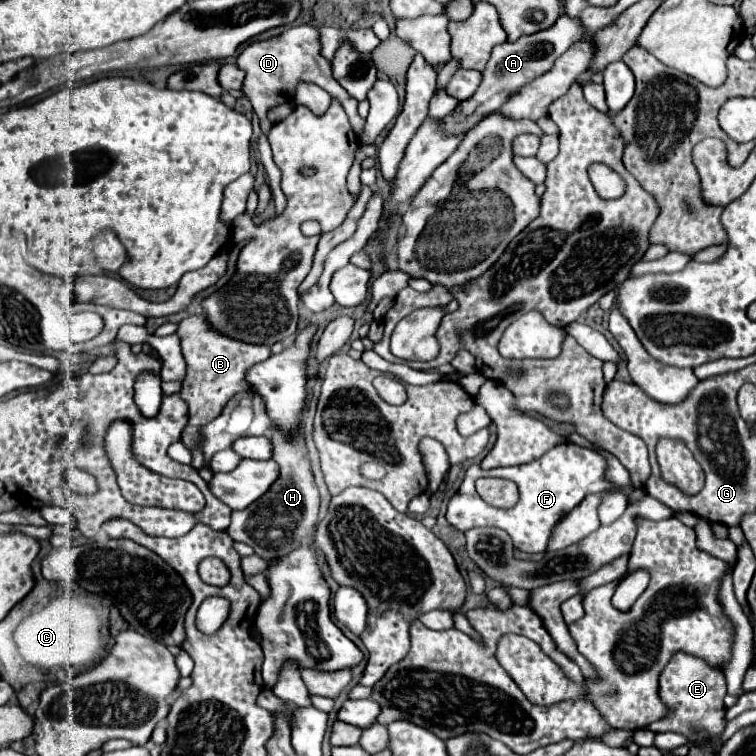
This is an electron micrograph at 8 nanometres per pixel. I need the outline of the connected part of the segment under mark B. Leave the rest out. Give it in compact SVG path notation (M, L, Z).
M204 315L186 317L178 325L178 337L182 341L182 353L186 357L188 373L182 381L182 391L178 393L188 405L188 425L204 427L208 421L214 421L224 405L236 395L252 391L252 385L246 381L246 371L270 357L268 345L248 345L244 341L236 341L224 337L224 333L212 329Z

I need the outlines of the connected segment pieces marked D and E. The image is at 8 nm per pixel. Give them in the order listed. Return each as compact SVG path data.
M298 25L298 27L288 27L282 35L272 37L268 41L262 43L250 43L244 47L244 51L238 55L238 65L240 69L246 71L246 79L244 79L244 87L242 91L246 93L246 97L250 99L254 113L260 119L260 127L264 133L268 133L272 129L272 123L268 121L266 113L282 103L288 103L288 95L290 101L294 97L296 85L300 81L306 83L314 83L318 87L322 87L324 91L328 91L332 97L342 101L342 107L346 109L352 127L356 129L356 133L360 135L362 127L364 127L364 119L358 115L358 101L354 97L348 95L348 91L344 91L338 81L332 77L332 65L328 59L324 59L320 55L320 33L316 27L312 25Z
M676 653L660 675L660 697L668 705L670 713L664 719L648 725L648 729L654 733L676 731L688 737L688 741L692 741L696 733L718 735L726 727L726 721L724 721L726 709L722 703L724 695L726 695L726 681L720 671L708 667L706 661L702 659Z

